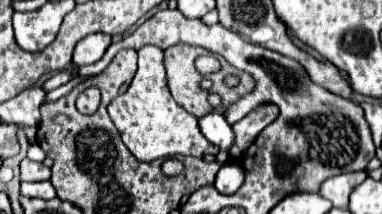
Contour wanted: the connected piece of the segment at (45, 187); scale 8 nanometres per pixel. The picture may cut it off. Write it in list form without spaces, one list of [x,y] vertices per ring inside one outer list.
[[[23,182],[21,194],[29,198],[55,198],[55,188],[51,182]]]

